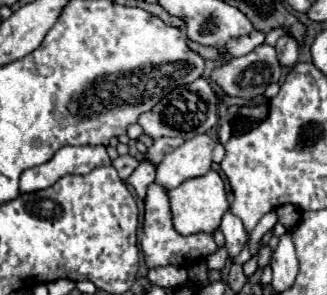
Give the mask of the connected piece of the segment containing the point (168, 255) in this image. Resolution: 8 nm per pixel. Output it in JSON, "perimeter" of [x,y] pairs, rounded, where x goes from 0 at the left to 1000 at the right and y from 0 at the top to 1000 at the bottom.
{"perimeter":[[[459,620],[453,641],[446,641],[446,668],[440,668],[440,783],[434,783],[428,837],[434,837],[434,858],[446,871],[453,905],[593,892],[606,878],[642,871],[667,844],[654,803],[642,803],[636,790],[581,797],[581,803],[563,803],[563,797],[538,790],[538,776],[526,763],[526,729],[514,722],[508,641],[495,627],[483,627],[483,620]]]}

